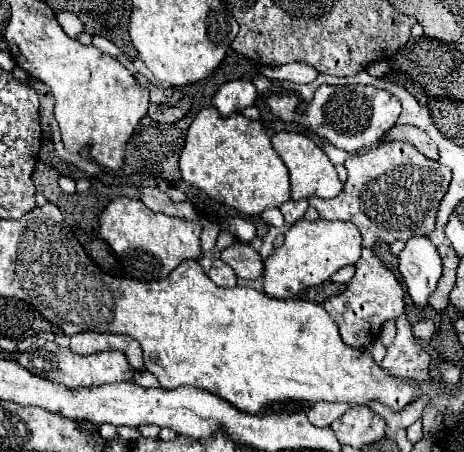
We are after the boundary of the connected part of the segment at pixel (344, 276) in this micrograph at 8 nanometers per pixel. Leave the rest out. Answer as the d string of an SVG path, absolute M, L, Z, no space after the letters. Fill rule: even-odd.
M354 265L345 266L336 271L330 279L336 283L346 284L353 278L355 270L356 269Z

